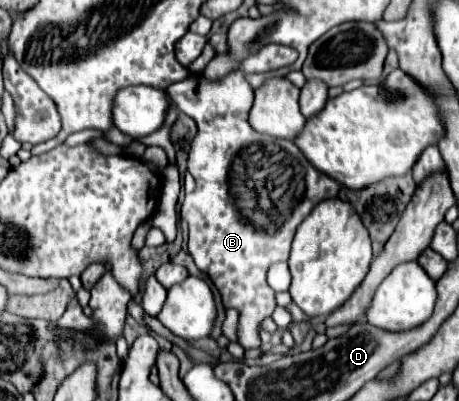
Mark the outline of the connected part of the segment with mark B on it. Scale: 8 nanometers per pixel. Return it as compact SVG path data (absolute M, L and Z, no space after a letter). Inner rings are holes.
M270 43L242 61L236 73L220 81L210 83L198 73L166 89L166 95L178 109L198 123L198 133L188 157L188 171L196 179L196 191L186 195L180 209L180 217L188 221L190 227L188 251L196 267L204 271L220 291L222 305L240 313L238 343L244 349L260 347L258 325L276 309L276 293L266 283L270 265L288 261L296 227L316 203L326 197L336 197L340 191L340 183L316 171L294 141L280 139L278 143L270 135L256 133L248 123L252 87L244 75L266 73L290 65L297 58L298 53L292 47ZM238 181L246 181L240 183L244 185L240 193Z

